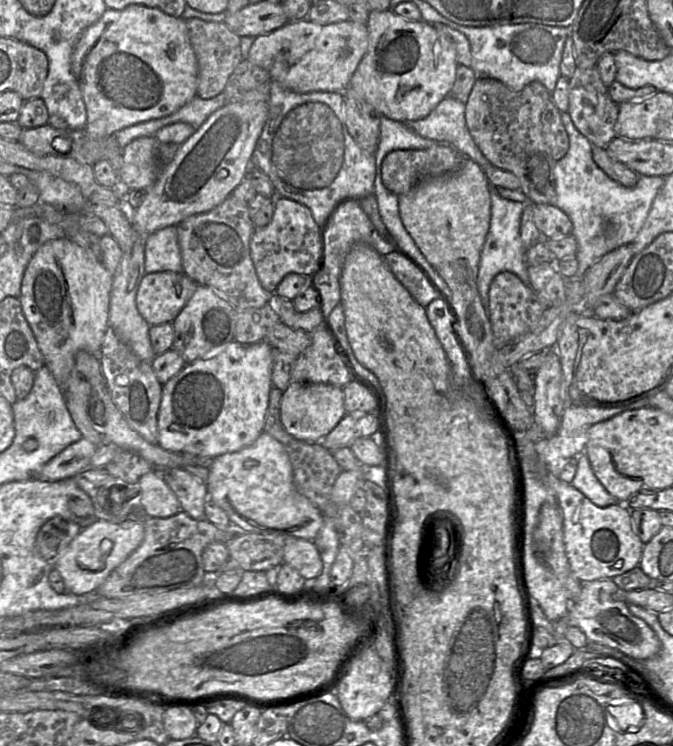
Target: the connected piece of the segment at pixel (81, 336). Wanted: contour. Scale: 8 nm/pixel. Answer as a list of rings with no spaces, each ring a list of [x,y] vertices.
[[[68,236],[42,244],[24,271],[19,296],[22,311],[43,355],[44,365],[49,368],[62,391],[75,366],[77,352],[100,354],[103,339],[109,327],[113,279],[114,275],[106,269],[98,257]]]

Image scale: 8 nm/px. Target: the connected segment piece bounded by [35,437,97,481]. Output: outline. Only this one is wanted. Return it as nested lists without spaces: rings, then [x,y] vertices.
[[[82,437],[72,443],[41,467],[35,478],[60,481],[73,478],[90,467],[91,458],[97,446]]]

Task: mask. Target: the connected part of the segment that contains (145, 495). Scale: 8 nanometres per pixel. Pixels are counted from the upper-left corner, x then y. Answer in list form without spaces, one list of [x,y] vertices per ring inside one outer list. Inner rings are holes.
[[[158,470],[143,475],[138,486],[134,486],[141,495],[141,506],[150,518],[167,518],[182,511],[175,493],[164,481]]]

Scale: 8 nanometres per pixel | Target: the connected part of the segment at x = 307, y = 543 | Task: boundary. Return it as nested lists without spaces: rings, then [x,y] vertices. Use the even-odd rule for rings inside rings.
[[[293,536],[285,538],[283,563],[296,569],[306,580],[317,577],[323,568],[314,541]]]

